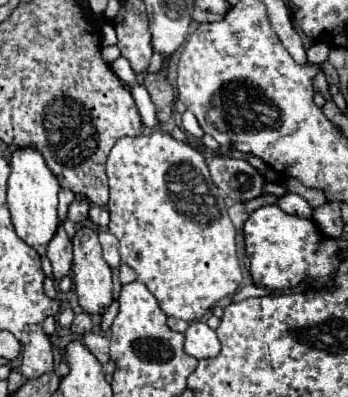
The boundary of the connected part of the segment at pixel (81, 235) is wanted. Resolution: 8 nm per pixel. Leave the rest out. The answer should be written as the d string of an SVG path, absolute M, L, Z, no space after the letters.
M80 227L74 237L74 285L78 303L88 315L102 315L112 303L112 269L102 259L98 233Z

